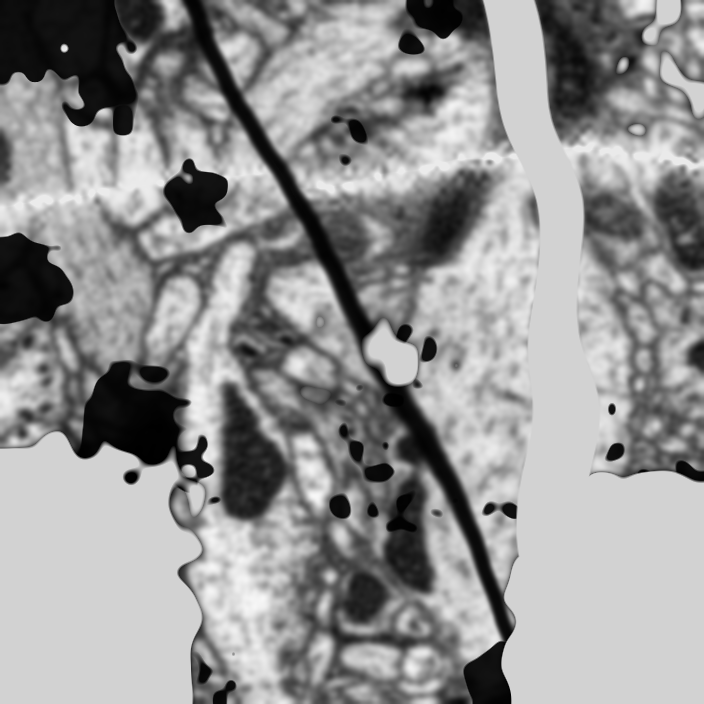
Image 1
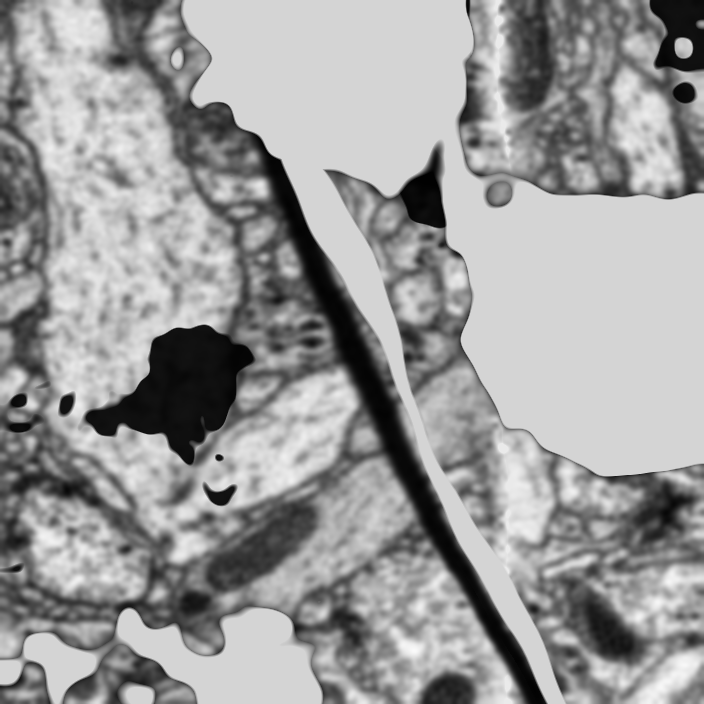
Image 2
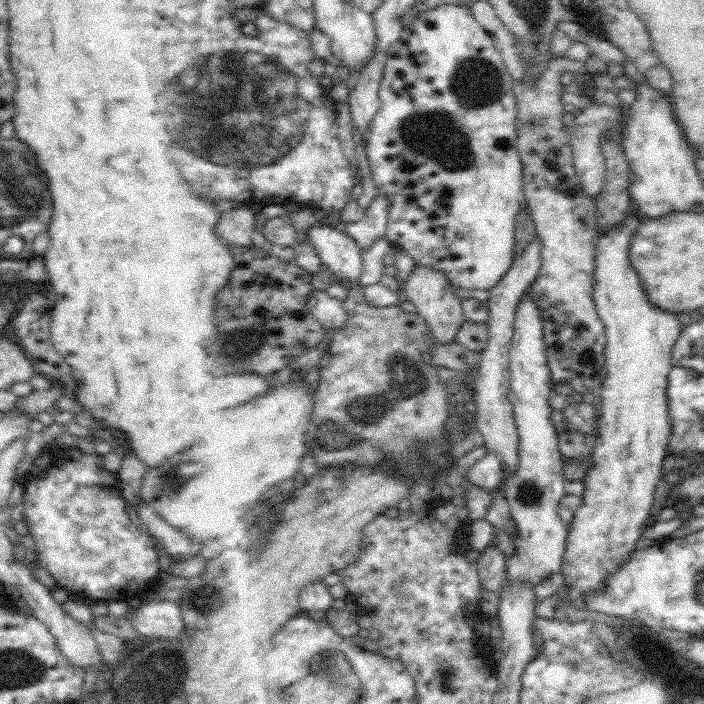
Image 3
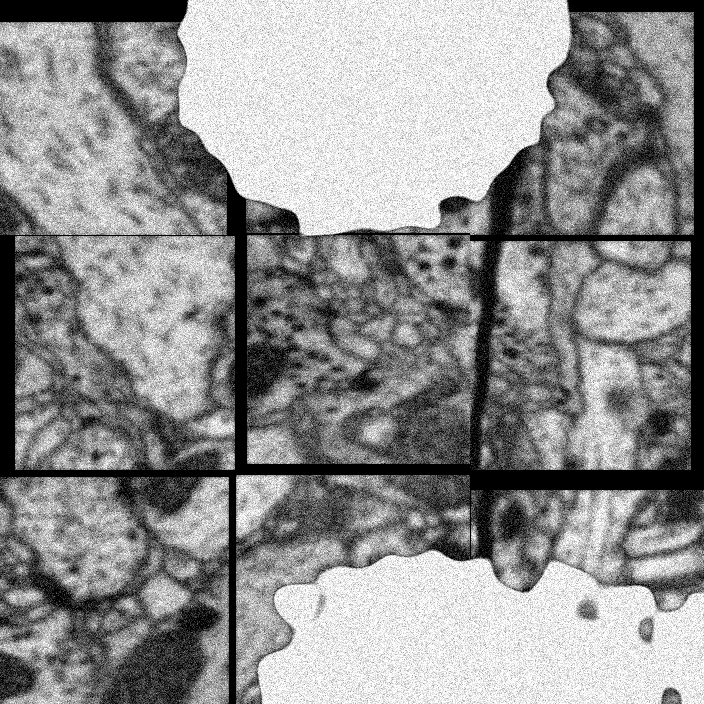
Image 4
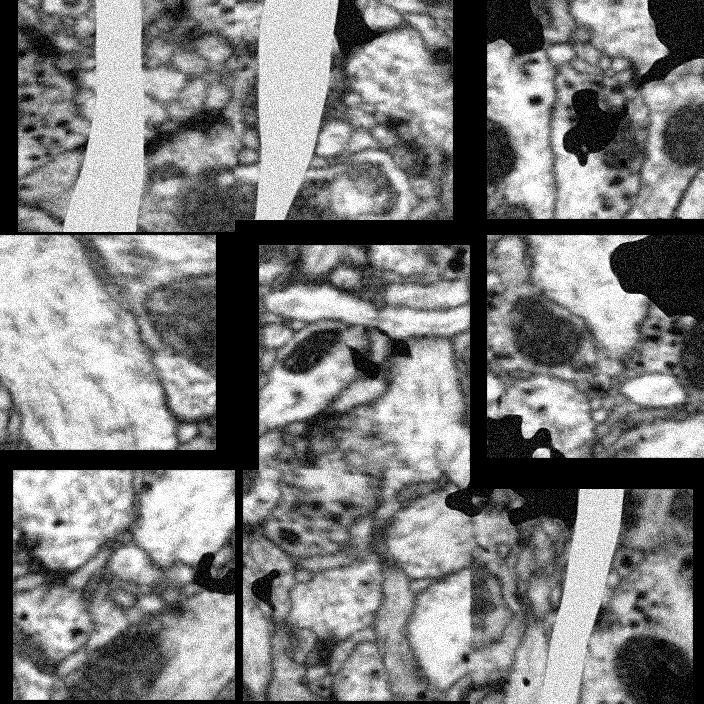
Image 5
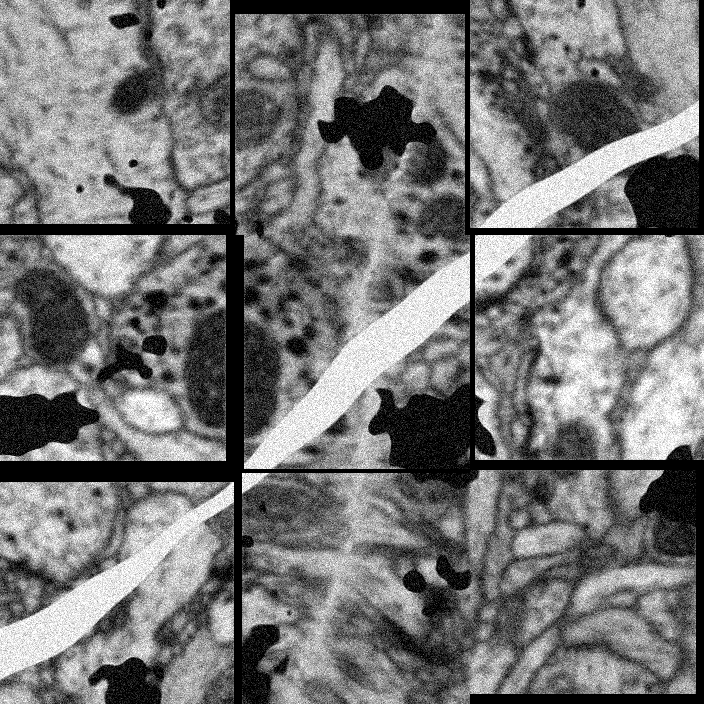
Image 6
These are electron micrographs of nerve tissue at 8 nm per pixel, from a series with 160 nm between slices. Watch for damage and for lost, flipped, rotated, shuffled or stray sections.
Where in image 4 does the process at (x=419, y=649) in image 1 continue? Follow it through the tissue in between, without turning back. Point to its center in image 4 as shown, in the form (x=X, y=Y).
(x=164, y=599)

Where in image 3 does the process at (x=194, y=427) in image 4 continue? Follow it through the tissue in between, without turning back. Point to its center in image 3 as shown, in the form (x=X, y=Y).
(x=227, y=392)

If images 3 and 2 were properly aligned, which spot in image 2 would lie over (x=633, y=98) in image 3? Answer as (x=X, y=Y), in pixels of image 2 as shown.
(x=627, y=104)

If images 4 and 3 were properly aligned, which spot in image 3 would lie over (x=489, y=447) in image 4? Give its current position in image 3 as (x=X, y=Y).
(x=509, y=447)

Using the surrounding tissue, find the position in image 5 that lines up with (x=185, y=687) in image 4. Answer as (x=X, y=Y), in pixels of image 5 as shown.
(x=165, y=681)

